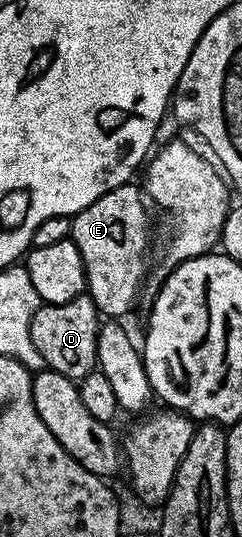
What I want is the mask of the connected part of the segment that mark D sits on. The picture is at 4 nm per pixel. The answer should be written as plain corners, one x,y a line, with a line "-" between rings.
84,293
75,300
67,300
67,304
42,304
37,307
35,316
31,316
31,344
35,344
35,352
43,356
48,369
59,372
63,376
74,380
86,378
97,364
97,328
99,325
99,311

